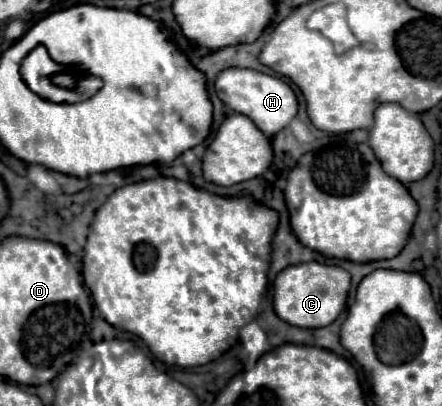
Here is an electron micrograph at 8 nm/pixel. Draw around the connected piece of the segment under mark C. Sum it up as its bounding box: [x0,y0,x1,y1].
[275,262,349,328]

